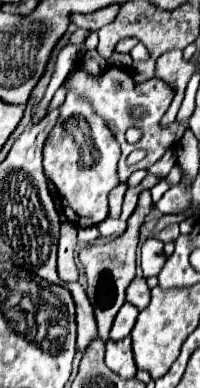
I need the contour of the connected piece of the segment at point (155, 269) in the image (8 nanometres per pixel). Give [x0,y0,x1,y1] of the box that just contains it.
[142,239,166,277]

